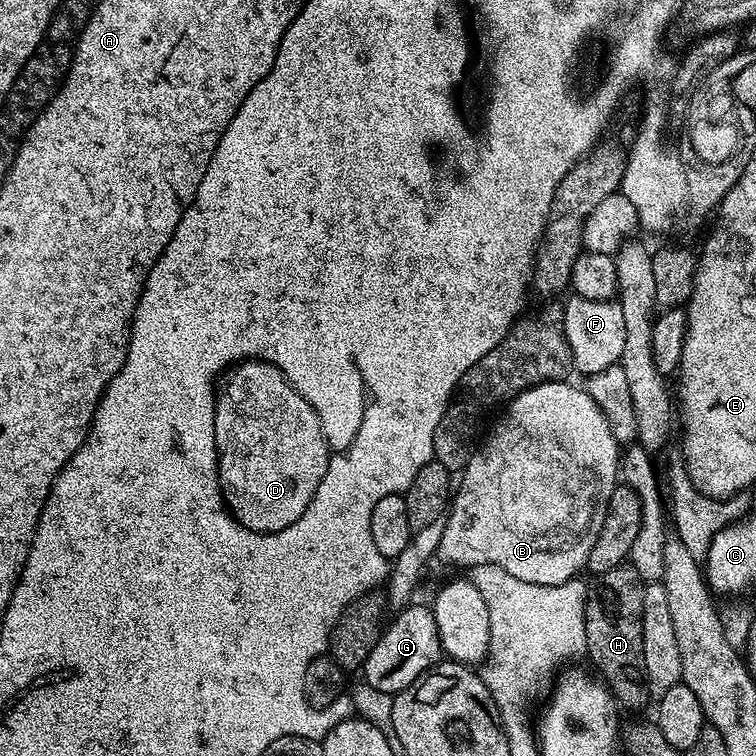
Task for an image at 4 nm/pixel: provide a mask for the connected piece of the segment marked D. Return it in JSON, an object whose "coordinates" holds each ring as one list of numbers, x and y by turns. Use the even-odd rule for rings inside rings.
{"coordinates":[[252,358,237,363,227,375,223,377,224,385,221,383,216,393,212,431,214,455,220,470,219,491,224,492,223,503,231,519,238,521,243,528,252,532,280,532,302,518,326,474,330,453,324,427,315,406,306,402,306,398,298,394,296,387,284,377,282,370,268,361]]}

